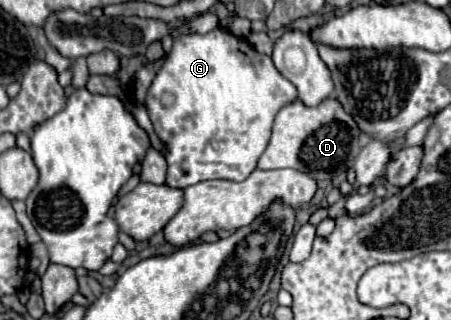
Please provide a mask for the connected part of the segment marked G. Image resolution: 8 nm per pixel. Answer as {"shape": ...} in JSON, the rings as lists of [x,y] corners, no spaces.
{"shape":[[[214,28],[208,34],[176,36],[174,48],[152,80],[146,96],[146,110],[164,144],[164,158],[168,162],[166,184],[184,190],[204,180],[246,180],[256,170],[256,162],[268,146],[278,110],[296,98],[294,84],[276,70],[270,56],[258,54],[248,40],[236,38],[224,28]]]}

